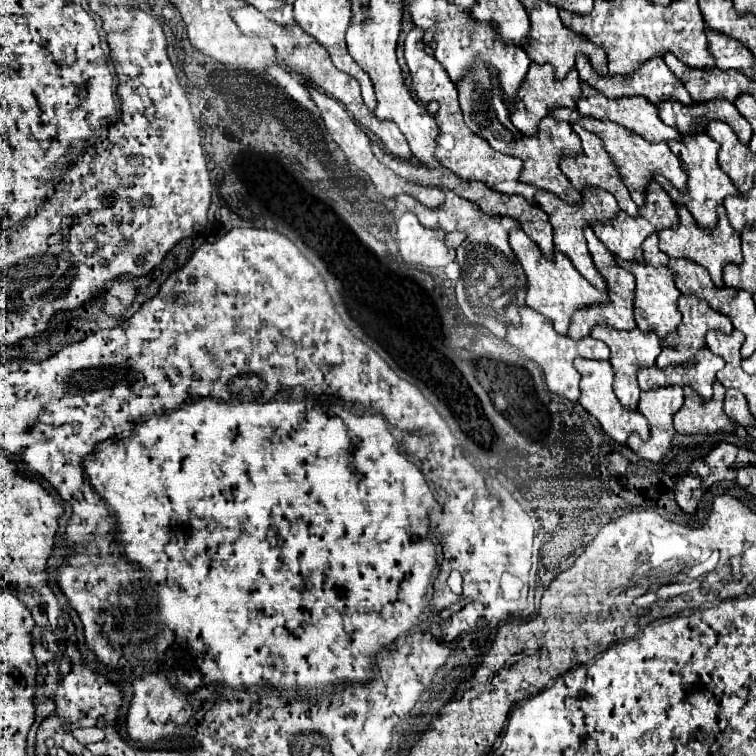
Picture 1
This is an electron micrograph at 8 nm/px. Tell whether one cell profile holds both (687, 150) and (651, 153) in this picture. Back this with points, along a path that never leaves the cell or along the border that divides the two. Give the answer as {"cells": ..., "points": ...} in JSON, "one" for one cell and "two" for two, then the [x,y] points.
{"cells":"two","points":[[686,190],[688,175],[684,172],[678,155],[672,152],[668,143]]}

